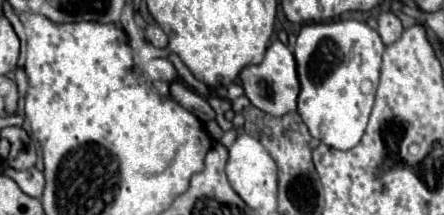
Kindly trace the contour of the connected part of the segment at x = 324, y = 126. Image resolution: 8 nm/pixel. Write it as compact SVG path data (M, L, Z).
M360 20L306 24L300 30L296 46L294 46L294 56L298 62L298 78L302 86L300 96L298 96L298 112L314 138L318 138L320 142L336 150L350 150L360 142L366 130L368 116L374 104L374 94L378 88L382 52L384 52L384 44L378 32Z

